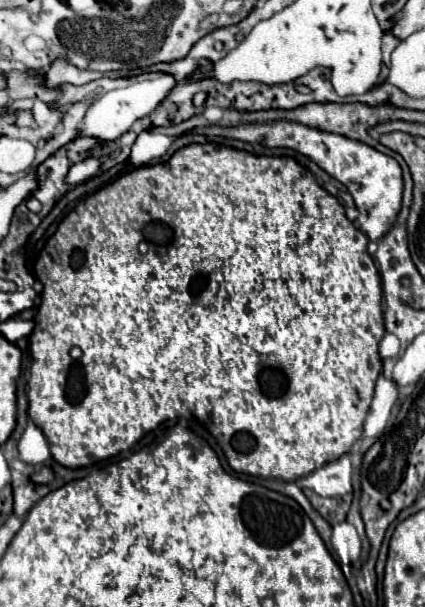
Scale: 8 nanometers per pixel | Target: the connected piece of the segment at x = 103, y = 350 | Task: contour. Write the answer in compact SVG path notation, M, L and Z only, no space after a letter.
M189 144L177 150L169 162L135 168L87 196L59 224L35 262L35 276L41 280L43 292L35 328L29 338L33 366L27 412L31 422L45 434L53 460L73 470L93 466L131 448L161 422L181 418L201 422L225 452L229 466L241 474L295 482L321 468L321 464L347 454L363 434L363 420L373 398L375 380L381 374L377 344L385 334L381 278L367 252L367 242L367 236L347 220L339 200L327 194L315 182L313 174L293 158L253 156L215 144Z

